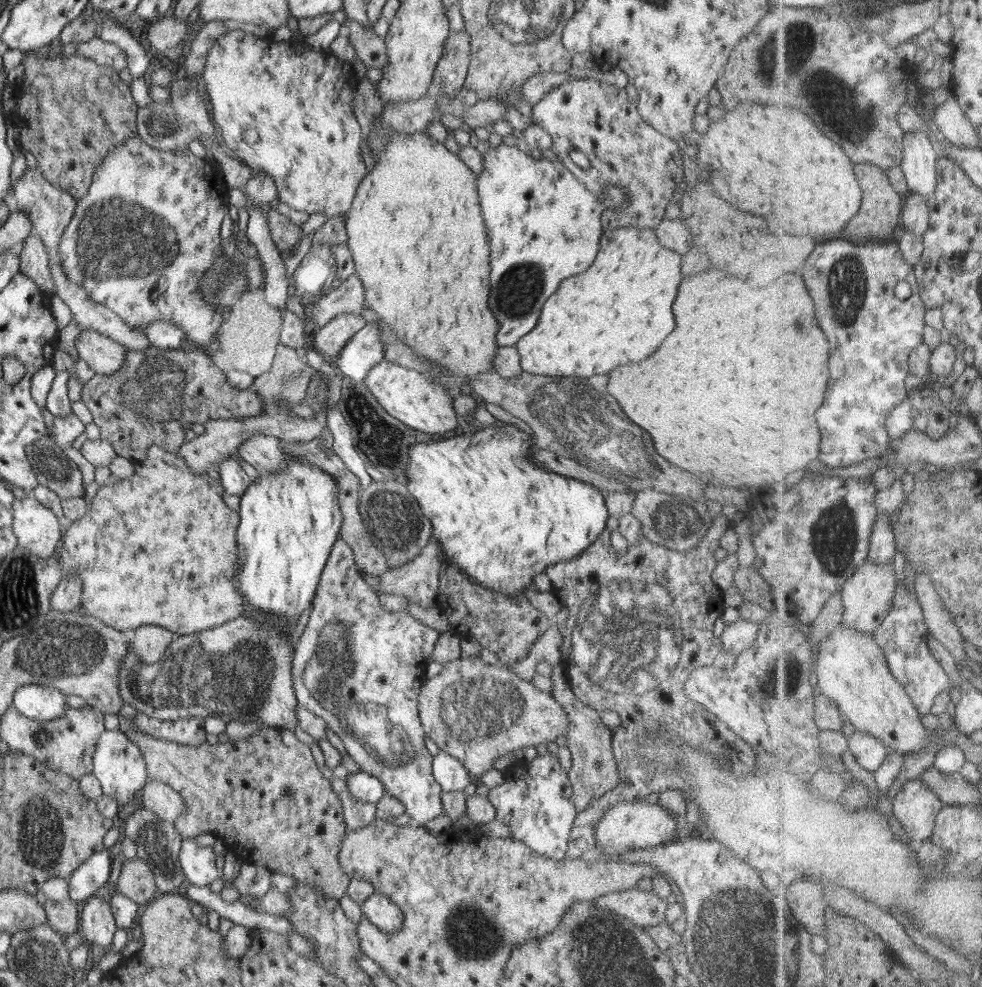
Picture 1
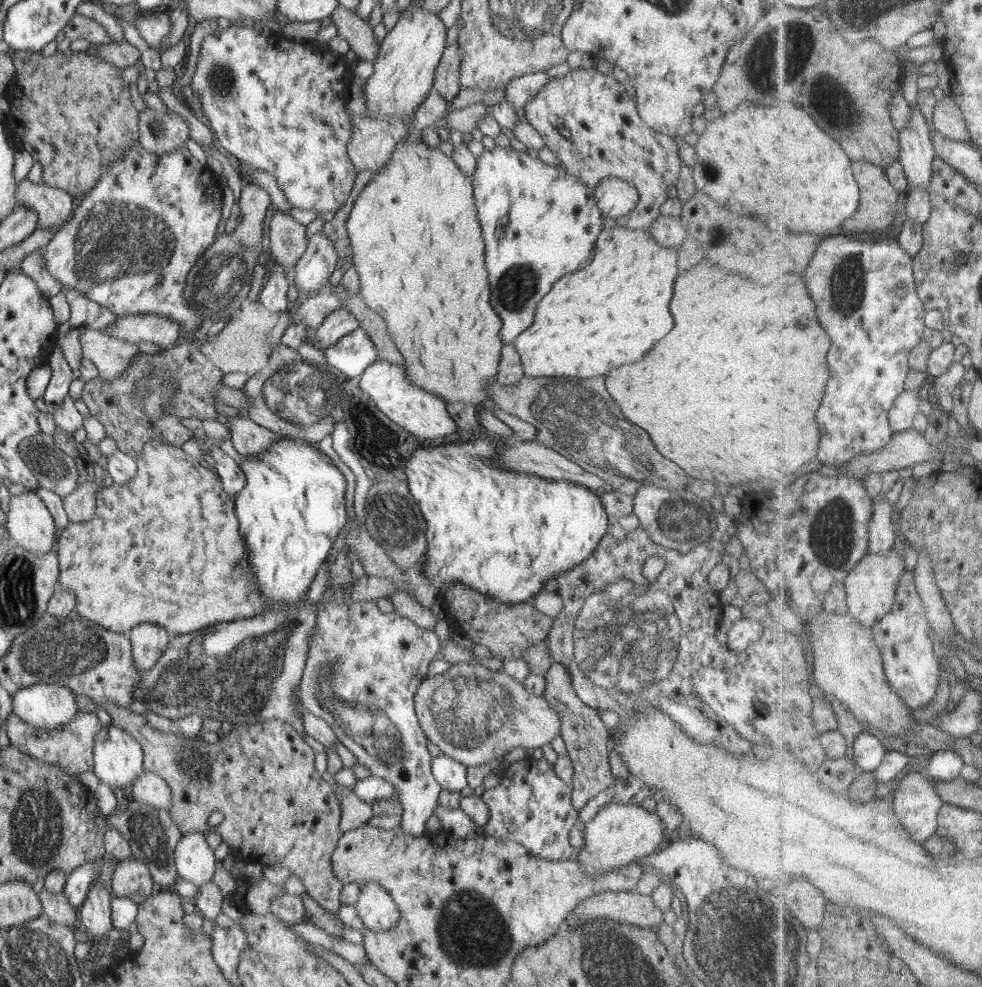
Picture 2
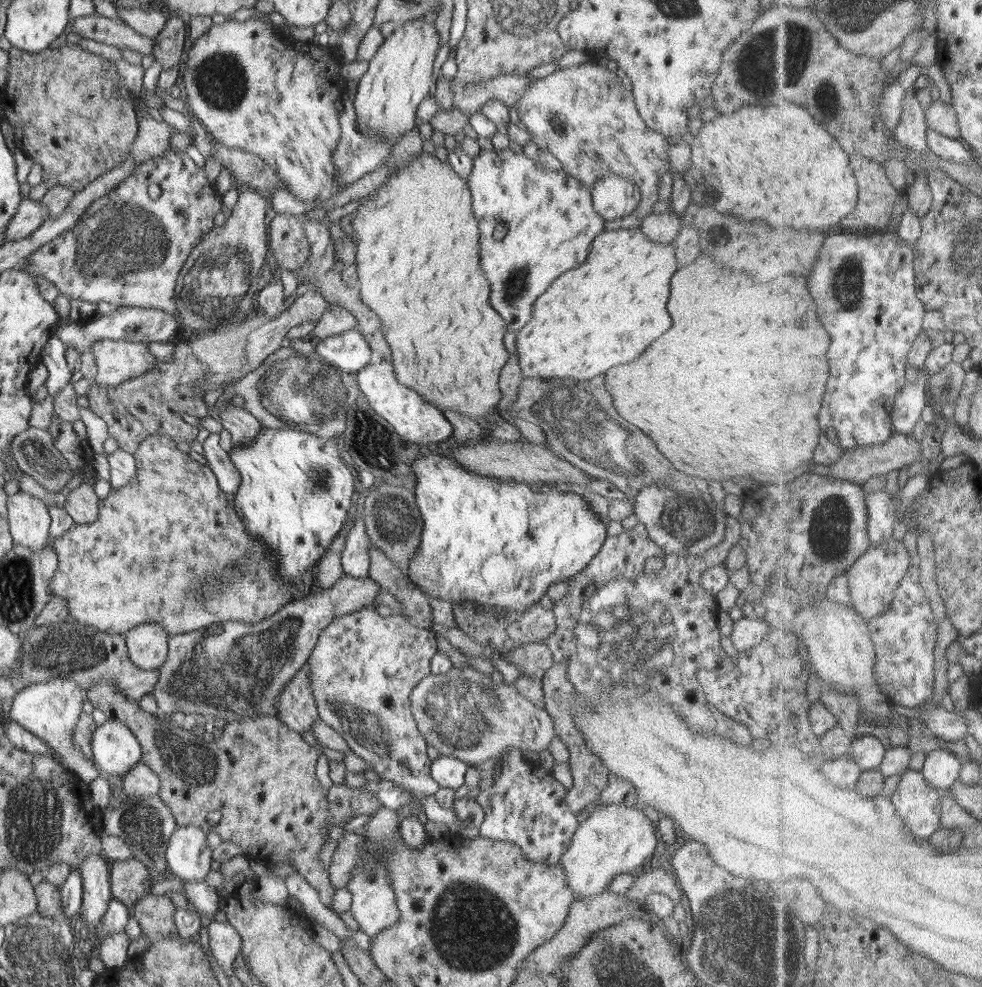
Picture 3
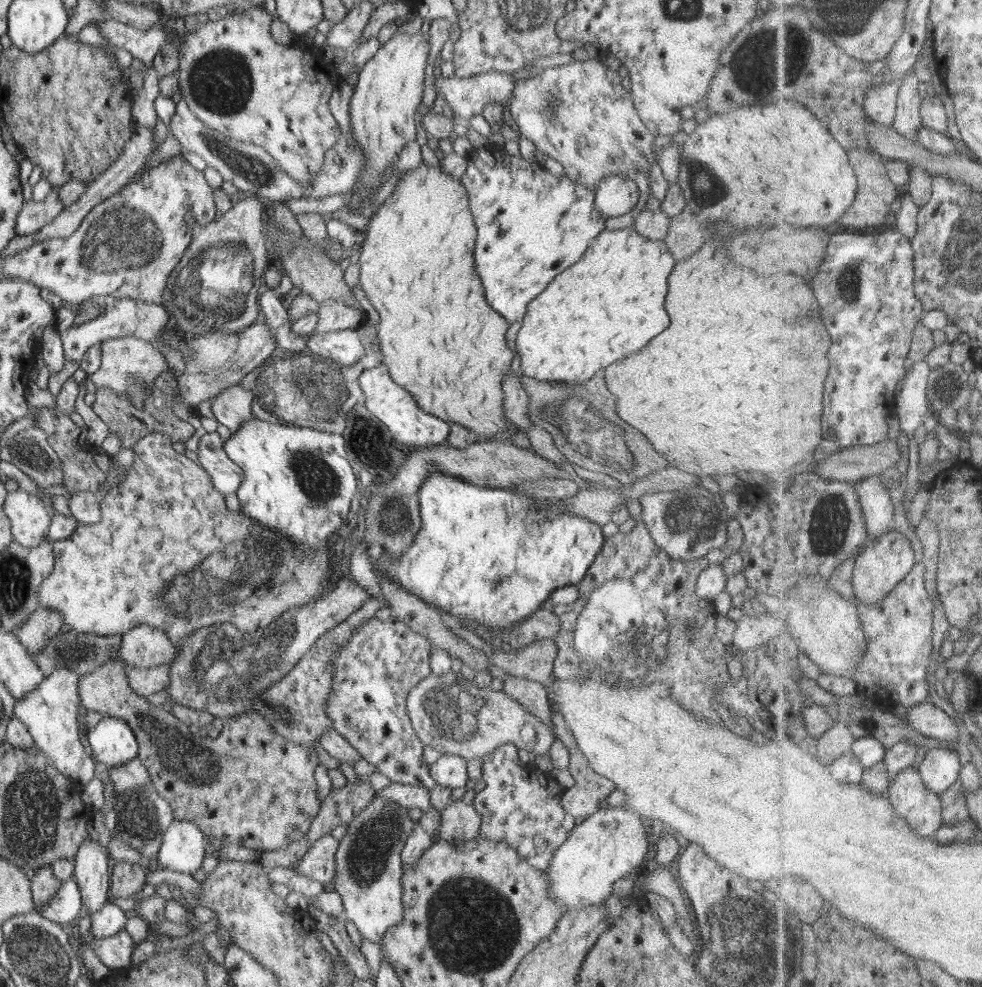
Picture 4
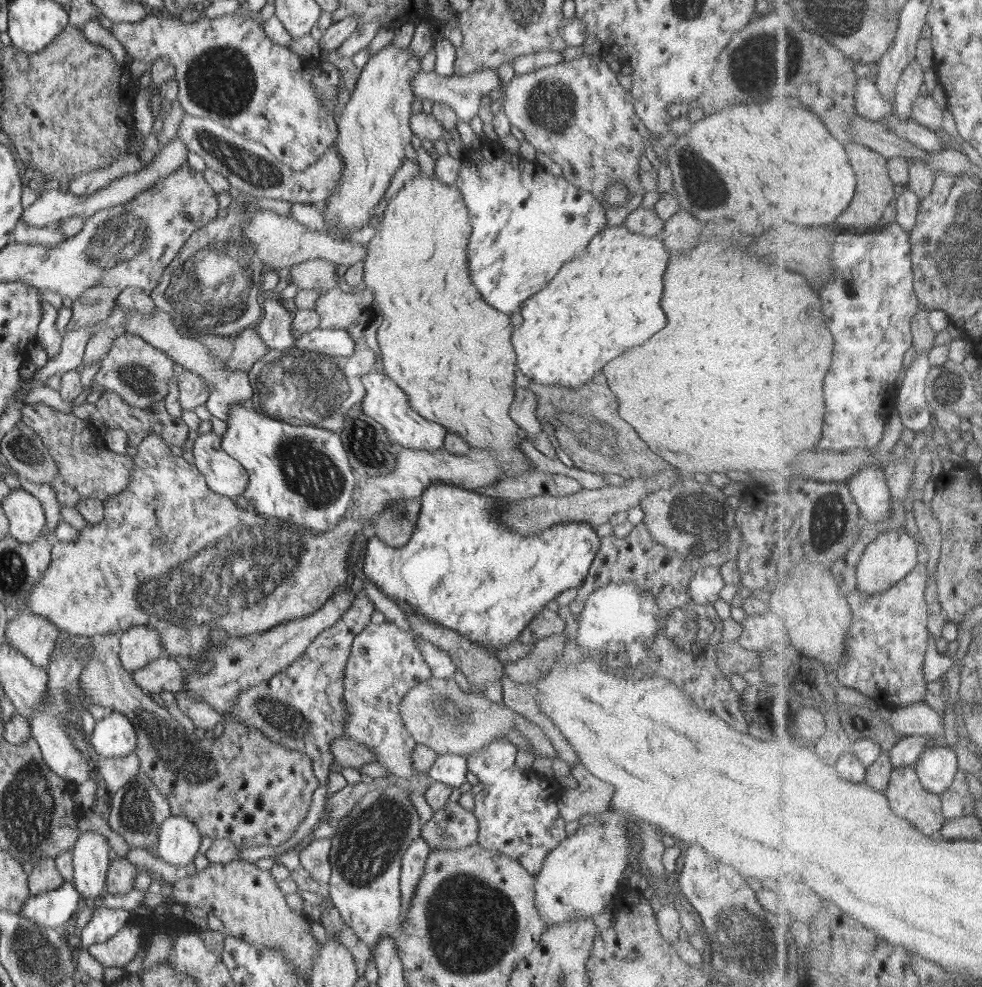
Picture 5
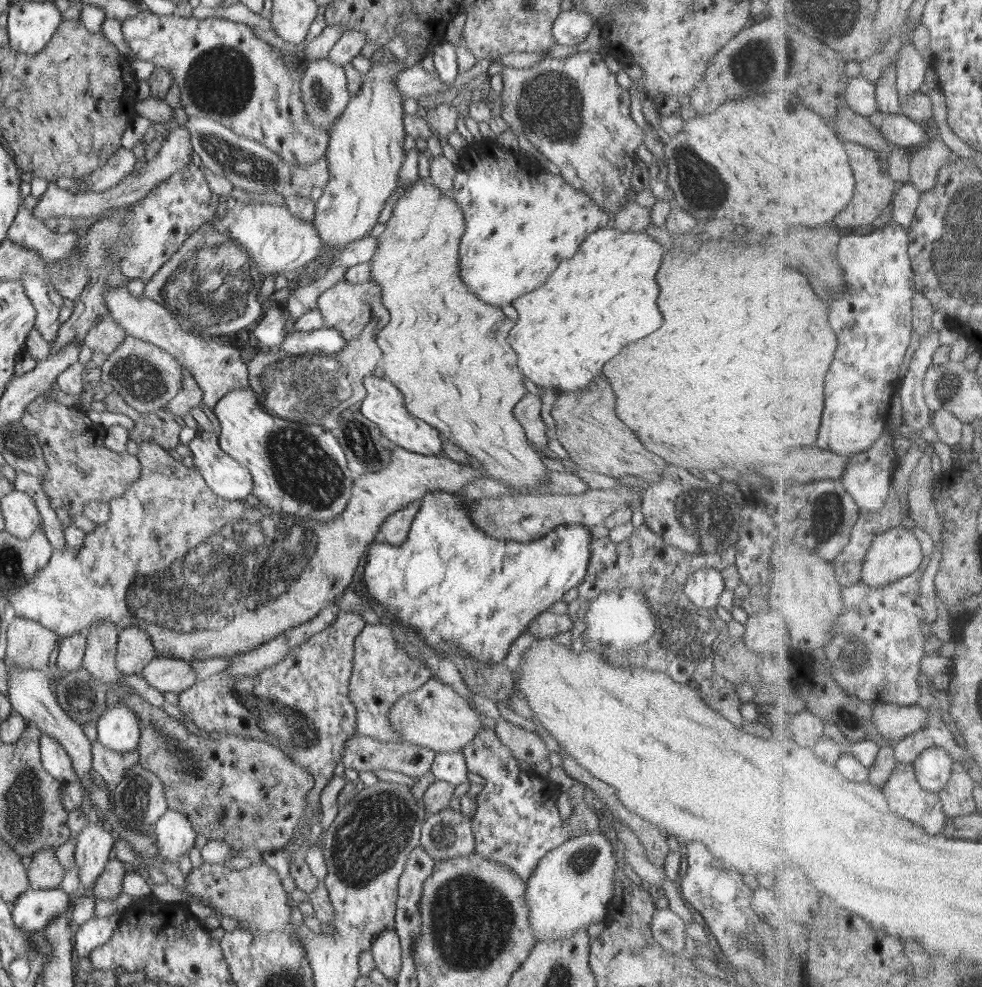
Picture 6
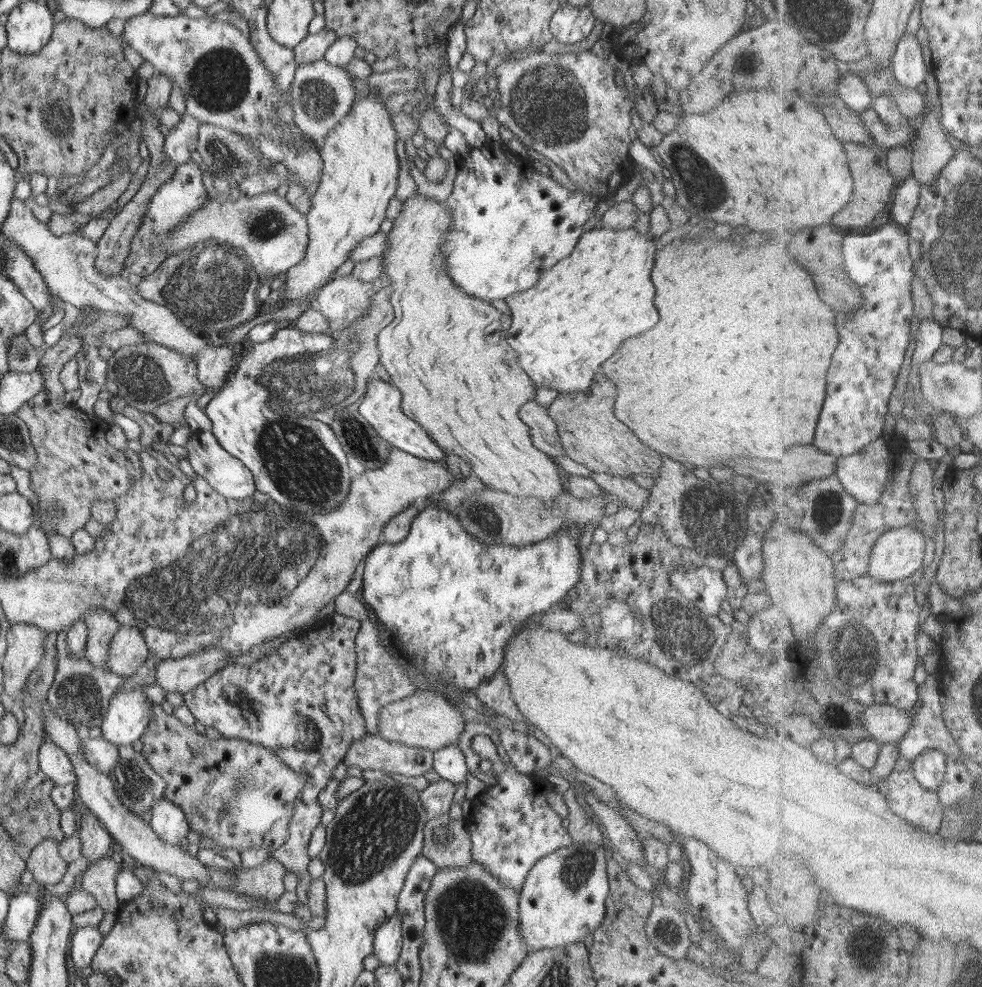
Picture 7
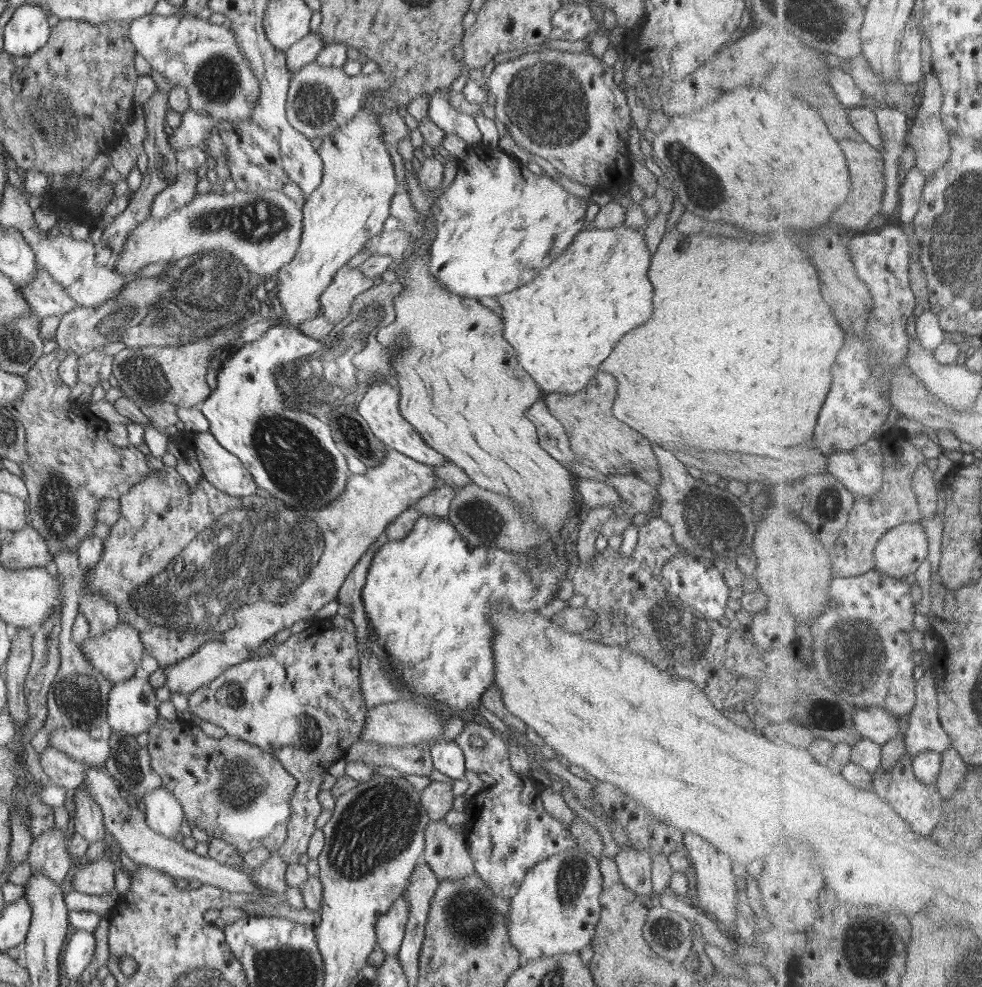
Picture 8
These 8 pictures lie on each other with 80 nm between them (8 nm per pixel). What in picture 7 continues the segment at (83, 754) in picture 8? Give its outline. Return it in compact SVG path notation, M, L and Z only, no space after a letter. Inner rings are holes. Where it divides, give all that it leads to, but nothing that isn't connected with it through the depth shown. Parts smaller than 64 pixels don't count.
M83 734L81 737L81 747L87 758L87 763L97 767L104 775L111 776L114 765L119 760L119 750L115 745L108 742L103 737L91 739Z

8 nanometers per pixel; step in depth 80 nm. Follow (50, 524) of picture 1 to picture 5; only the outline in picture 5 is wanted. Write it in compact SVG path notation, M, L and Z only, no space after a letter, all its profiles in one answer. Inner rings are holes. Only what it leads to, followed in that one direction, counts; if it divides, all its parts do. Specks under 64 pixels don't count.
M22 488L10 492L2 501L9 522L9 536L30 544L45 534L46 518L38 498Z

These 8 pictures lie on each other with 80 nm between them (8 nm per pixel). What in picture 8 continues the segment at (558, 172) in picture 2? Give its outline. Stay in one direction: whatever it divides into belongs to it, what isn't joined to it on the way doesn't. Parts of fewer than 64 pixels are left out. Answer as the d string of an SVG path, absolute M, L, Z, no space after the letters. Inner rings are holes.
M480 142L470 147L468 156L458 162L457 175L450 187L446 187L444 193L431 204L431 210L435 216L437 232L435 239L431 244L431 255L429 258L429 271L436 277L446 290L452 294L468 298L498 297L498 295L507 294L519 287L528 284L544 266L548 266L559 254L562 254L574 237L587 227L584 221L588 200L590 198L573 196L568 193L558 181L554 181L548 175L536 175L532 173L528 166L523 165L519 160L507 155L504 151L500 152L498 148L490 148Z

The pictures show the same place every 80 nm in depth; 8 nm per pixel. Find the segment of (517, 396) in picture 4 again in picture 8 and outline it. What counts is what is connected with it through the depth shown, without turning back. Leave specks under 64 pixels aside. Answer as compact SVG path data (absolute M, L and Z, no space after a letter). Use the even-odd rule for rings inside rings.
M543 400L536 401L525 410L525 416L535 424L538 444L552 458L561 462L568 469L572 468L572 462L578 462L575 452L572 452L568 435L563 424L553 414Z

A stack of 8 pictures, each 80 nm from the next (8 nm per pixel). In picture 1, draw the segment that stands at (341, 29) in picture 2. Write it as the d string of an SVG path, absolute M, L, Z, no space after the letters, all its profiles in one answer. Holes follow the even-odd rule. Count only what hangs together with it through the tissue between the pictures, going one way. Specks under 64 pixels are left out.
M346 17L343 24L345 23L349 25L350 34L348 38L358 58L366 64L367 68L384 69L388 62L385 38L376 35L373 28L368 30L350 17Z

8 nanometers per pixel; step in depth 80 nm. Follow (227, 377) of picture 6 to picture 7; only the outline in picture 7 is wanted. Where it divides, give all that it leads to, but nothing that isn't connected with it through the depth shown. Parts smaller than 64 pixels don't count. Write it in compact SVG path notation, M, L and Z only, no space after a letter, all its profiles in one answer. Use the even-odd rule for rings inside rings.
M15 197L11 202L10 210L2 225L1 234L13 240L17 247L31 258L52 295L60 297L63 302L70 302L76 308L96 307L100 311L117 314L119 321L129 319L127 326L139 330L145 340L169 346L186 356L191 356L197 368L200 384L206 391L212 392L212 396L223 389L229 372L237 369L242 347L220 345L214 339L202 337L200 331L203 330L203 321L200 321L202 311L199 306L197 313L191 305L185 306L185 313L182 313L172 304L160 305L141 298L127 274L106 273L105 275L97 271L94 260L98 254L98 244L82 237L78 232L61 236L52 235L48 225L38 221L24 201Z

